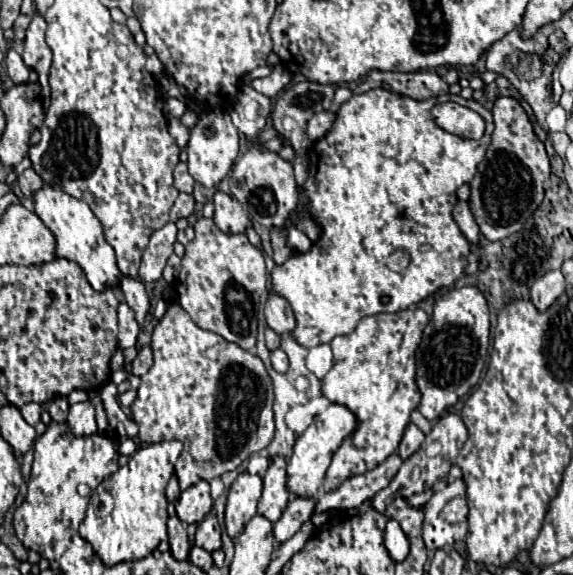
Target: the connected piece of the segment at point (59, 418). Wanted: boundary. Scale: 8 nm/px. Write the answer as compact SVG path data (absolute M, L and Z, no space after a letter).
M57 397L49 403L49 415L55 423L65 423L67 421L67 411L69 411L69 403L67 397Z

